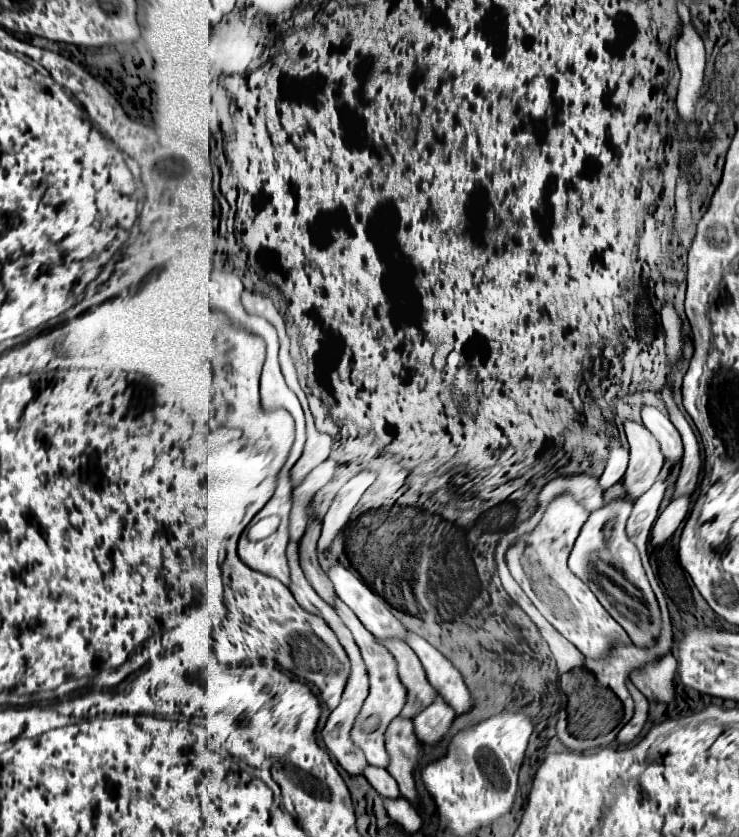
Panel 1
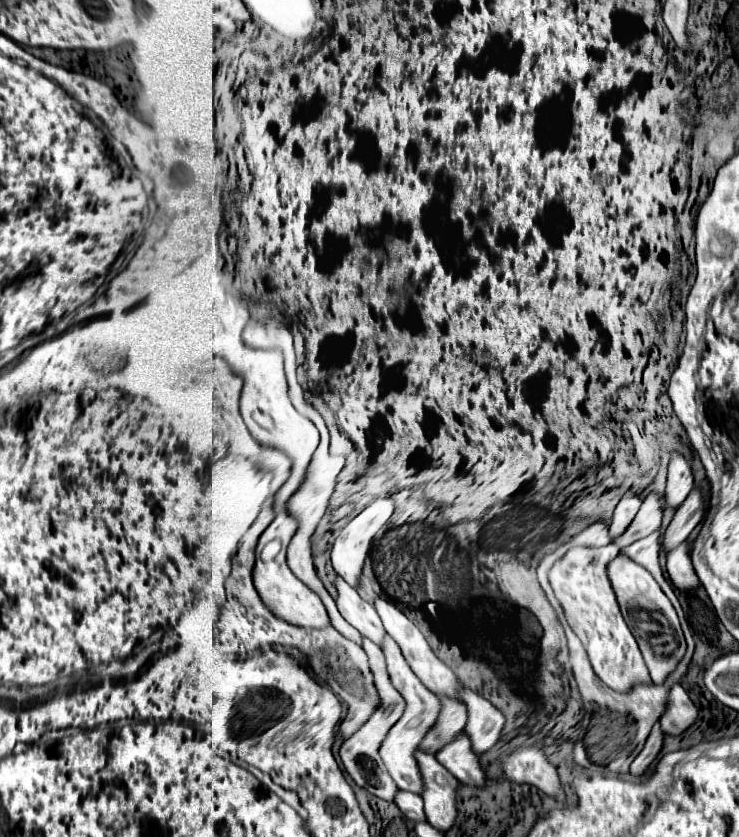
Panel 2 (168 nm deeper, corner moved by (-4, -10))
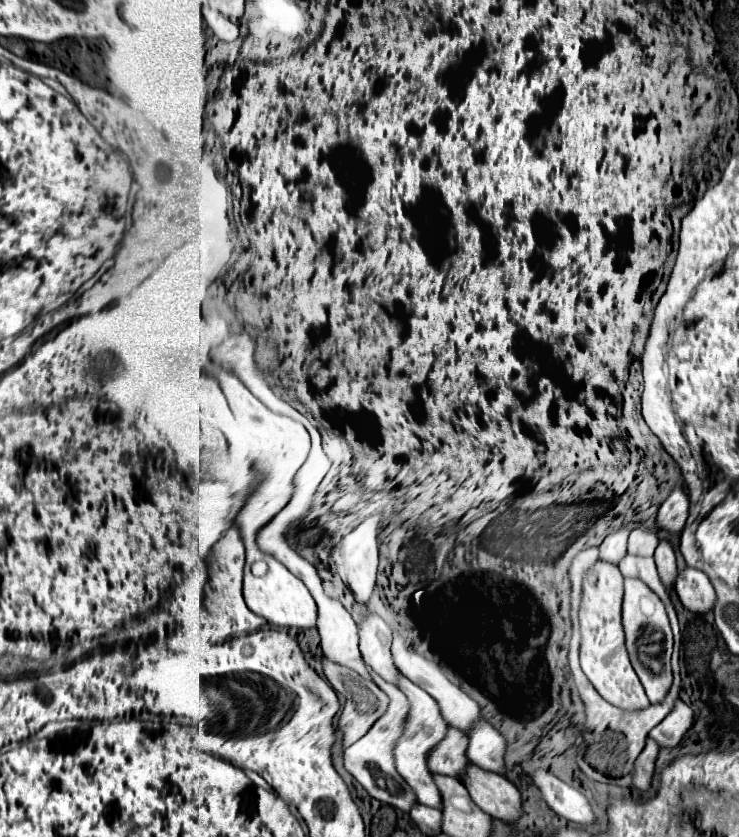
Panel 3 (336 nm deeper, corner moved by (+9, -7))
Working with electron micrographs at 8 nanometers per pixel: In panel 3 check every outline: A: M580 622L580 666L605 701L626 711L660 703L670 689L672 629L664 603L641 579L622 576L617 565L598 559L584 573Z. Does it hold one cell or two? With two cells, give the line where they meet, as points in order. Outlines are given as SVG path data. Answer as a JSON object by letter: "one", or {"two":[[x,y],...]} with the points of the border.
{"A":{"two":[[623,576],[620,621],[624,634],[624,646],[633,671],[639,678],[650,703]]}}

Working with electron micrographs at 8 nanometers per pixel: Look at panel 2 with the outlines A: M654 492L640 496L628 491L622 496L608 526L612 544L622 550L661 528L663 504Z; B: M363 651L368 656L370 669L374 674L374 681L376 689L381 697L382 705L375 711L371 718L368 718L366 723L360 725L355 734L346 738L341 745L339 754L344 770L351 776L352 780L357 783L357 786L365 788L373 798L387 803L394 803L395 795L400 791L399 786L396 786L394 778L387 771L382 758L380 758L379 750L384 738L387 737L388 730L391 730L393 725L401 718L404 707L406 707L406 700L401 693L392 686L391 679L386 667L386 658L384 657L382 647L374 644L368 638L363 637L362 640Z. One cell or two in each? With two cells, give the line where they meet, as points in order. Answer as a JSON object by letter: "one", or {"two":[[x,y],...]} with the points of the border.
{"A":{"two":[[642,498],[639,508],[625,531],[612,541]]},"B":"one"}

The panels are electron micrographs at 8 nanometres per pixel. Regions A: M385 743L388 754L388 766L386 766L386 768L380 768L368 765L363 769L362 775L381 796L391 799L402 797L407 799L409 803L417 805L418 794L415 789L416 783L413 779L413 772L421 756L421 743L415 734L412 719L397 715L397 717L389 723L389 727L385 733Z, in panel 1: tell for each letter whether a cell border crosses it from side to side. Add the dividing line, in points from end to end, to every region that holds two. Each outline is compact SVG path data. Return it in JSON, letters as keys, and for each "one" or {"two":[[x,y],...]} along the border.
{"A":{"two":[[386,768],[386,771],[396,783],[400,796]]}}

